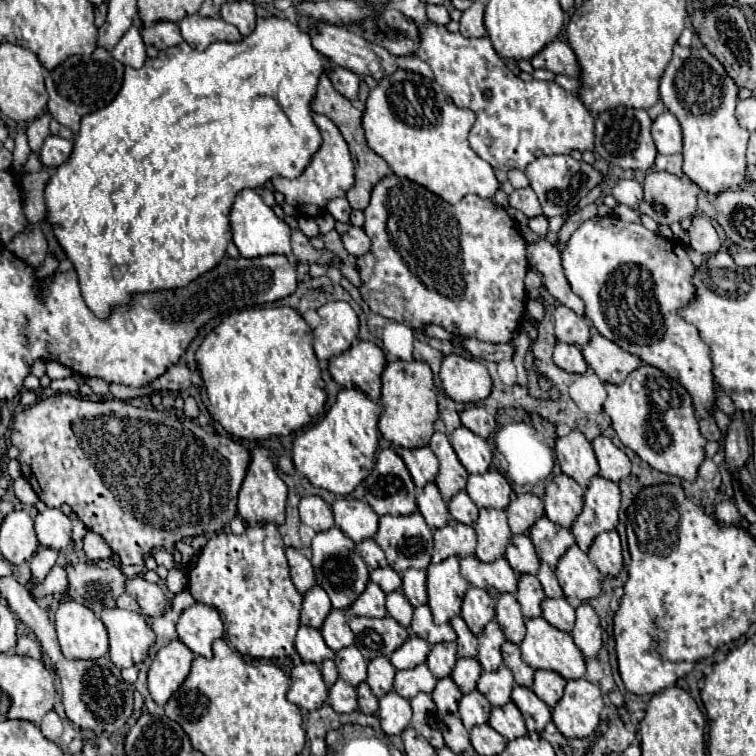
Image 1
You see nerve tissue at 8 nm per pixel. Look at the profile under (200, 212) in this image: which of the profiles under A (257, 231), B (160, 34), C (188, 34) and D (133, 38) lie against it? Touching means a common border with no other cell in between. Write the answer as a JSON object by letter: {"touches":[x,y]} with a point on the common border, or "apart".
{"A":{"touches":[230,208]},"B":{"touches":[172,46]},"C":{"touches":[211,43]},"D":{"touches":[137,67]}}

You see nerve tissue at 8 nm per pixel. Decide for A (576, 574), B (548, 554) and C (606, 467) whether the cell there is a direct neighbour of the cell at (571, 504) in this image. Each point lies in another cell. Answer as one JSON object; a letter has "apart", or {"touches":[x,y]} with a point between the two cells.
{"A":"apart","B":{"touches":[555,523]},"C":"apart"}

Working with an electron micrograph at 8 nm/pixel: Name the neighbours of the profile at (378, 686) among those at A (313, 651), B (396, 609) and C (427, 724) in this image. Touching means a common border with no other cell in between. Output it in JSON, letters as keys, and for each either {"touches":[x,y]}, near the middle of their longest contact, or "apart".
{"A":"apart","B":"apart","C":"apart"}

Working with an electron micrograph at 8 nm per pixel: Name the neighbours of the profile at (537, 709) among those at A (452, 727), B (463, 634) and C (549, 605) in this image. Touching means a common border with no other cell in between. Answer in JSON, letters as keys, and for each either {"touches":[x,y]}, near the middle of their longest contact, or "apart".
{"A":"apart","B":"apart","C":"apart"}

